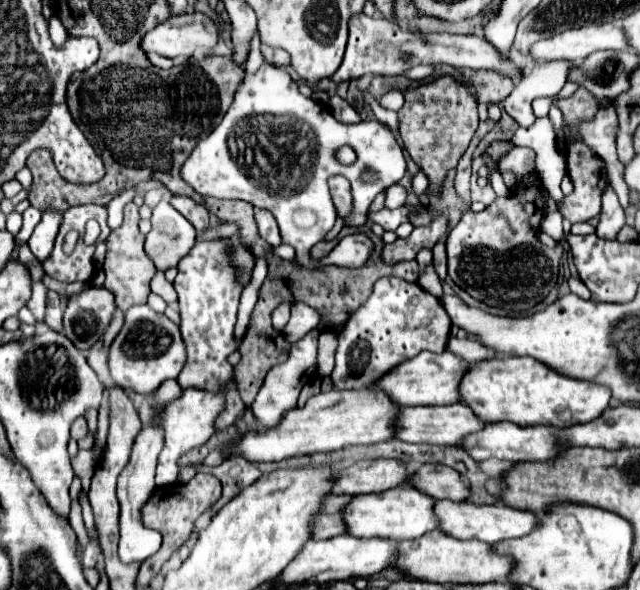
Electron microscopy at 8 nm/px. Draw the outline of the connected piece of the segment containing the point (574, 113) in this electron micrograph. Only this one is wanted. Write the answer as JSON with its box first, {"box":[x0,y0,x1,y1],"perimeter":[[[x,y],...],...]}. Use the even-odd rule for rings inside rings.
{"box":[555,89,599,125],"perimeter":[[[577,89],[569,99],[561,99],[555,103],[563,111],[565,121],[569,121],[571,125],[577,125],[577,121],[583,119],[591,119],[599,109],[599,101],[587,89]]]}

